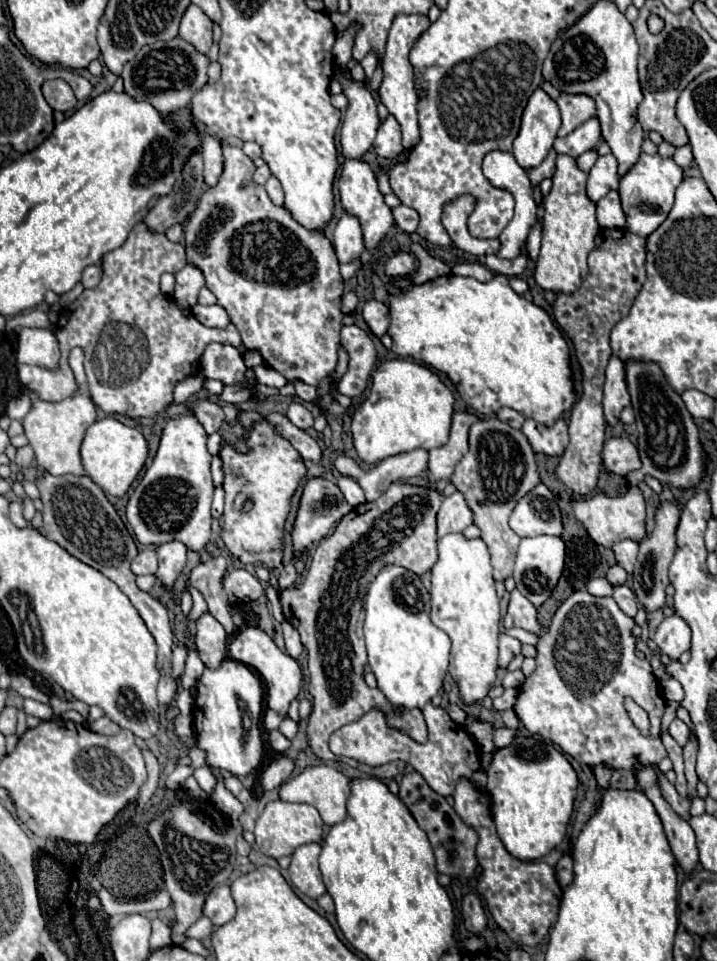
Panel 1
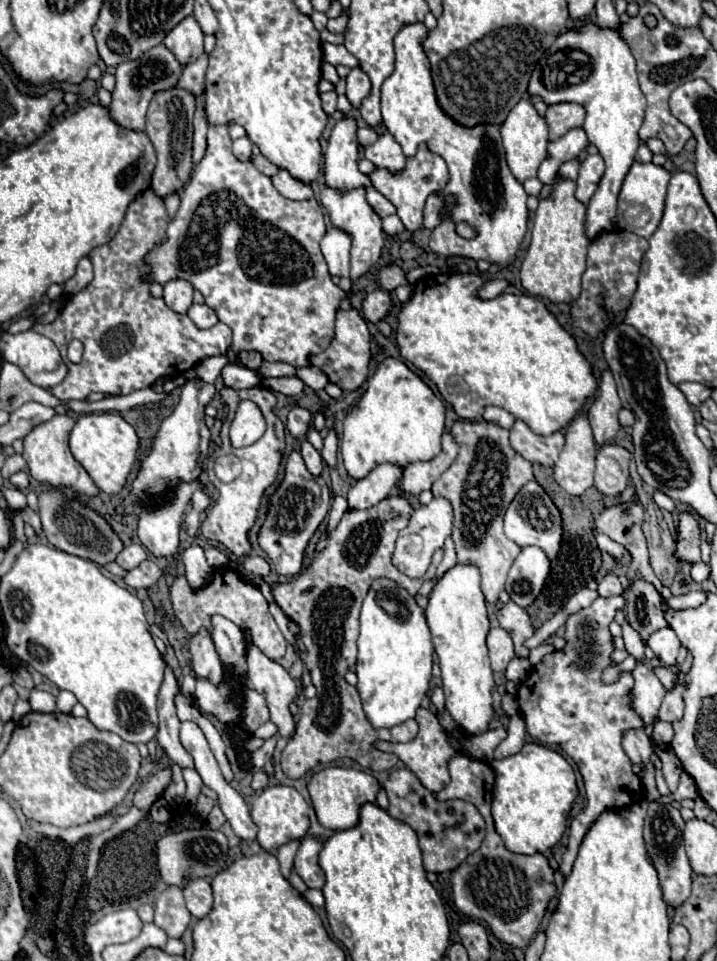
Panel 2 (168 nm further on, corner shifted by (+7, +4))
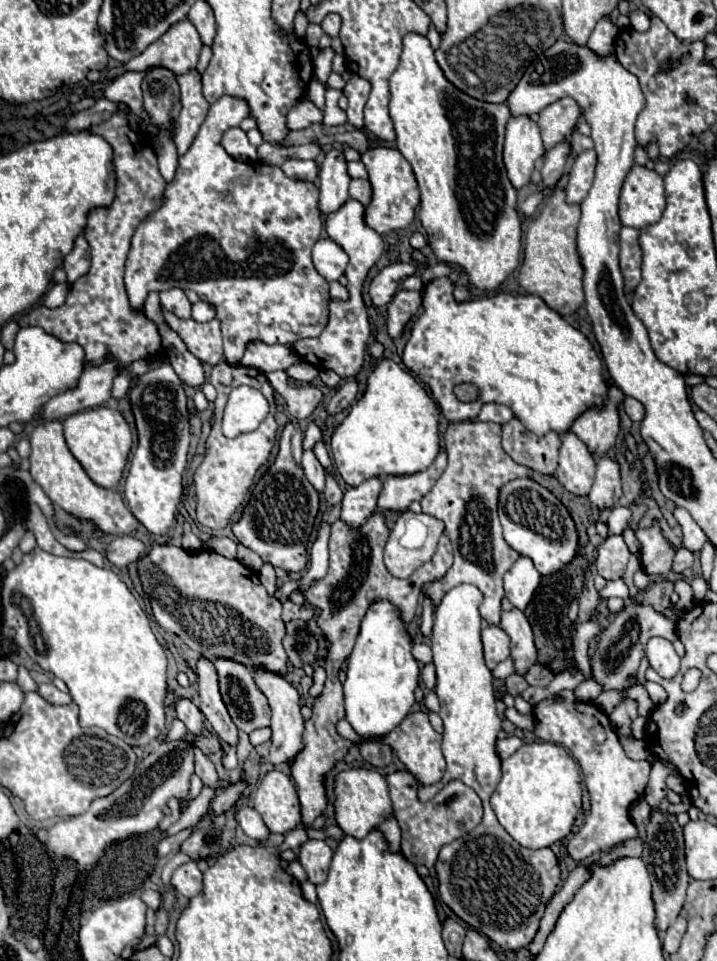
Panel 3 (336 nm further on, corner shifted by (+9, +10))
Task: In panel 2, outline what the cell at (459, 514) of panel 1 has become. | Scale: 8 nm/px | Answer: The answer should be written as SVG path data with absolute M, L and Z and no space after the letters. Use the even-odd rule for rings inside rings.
M434 498L430 504L416 508L410 524L400 532L396 540L396 550L392 558L394 566L410 578L420 578L428 570L434 550L442 548L446 536L452 534L452 518L452 504L446 498Z

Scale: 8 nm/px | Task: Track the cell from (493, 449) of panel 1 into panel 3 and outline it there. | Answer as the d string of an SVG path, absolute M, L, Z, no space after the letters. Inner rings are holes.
M454 422L448 426L444 440L448 452L448 466L434 484L434 488L420 500L420 504L424 514L430 514L444 522L446 534L450 536L450 542L454 546L454 566L442 580L424 584L422 592L432 600L436 608L450 588L470 582L478 586L484 594L482 618L488 624L496 626L500 622L500 602L504 598L502 576L518 560L518 552L512 550L502 536L502 526L498 520L498 490L502 484L514 478L526 478L528 468L516 464L502 450L500 426L494 422Z

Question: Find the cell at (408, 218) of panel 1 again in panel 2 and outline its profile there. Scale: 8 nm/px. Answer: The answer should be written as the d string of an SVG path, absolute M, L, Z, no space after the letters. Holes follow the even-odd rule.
M366 188L366 198L380 218L396 214L396 206L392 206L392 202L388 202L388 198L384 198L376 188Z

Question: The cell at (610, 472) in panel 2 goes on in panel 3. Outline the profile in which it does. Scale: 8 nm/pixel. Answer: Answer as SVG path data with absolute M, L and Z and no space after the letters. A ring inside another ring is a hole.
M606 456L598 458L594 486L588 494L590 504L596 506L598 510L608 510L618 504L620 494L622 494L622 480L620 480L618 462Z

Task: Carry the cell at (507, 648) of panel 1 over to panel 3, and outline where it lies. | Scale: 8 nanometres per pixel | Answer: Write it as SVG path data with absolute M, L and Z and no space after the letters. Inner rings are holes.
M486 626L482 630L482 644L484 644L484 660L490 670L494 670L498 662L510 656L510 638L500 626Z

